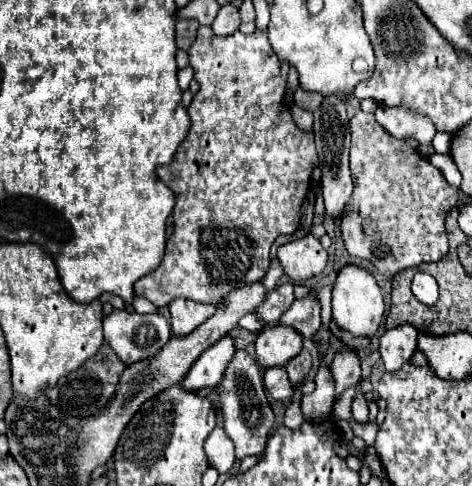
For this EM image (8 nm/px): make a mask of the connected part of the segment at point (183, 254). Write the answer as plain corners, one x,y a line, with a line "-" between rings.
201,26
197,32
197,38
193,42
193,46
189,48
189,62
195,70
195,80
199,82
199,92
193,96
191,106
187,108
189,118
191,118
191,130
187,134
187,138
179,144
171,164
167,166
159,166
157,174
159,178
175,192
177,196
177,204
173,210
173,218
175,218
175,228
171,238
167,240
165,246
165,256
161,266
147,274
145,278
135,282
135,294
143,296
147,300
151,300
157,308
165,308
171,300
175,298
191,298
195,302
205,302
205,304
219,304
231,290
245,286
245,284
253,284
259,282
267,268
269,268
269,248
271,244
277,240
277,236
283,234
293,234
299,228
299,220
301,220
301,204
307,198
309,192
309,182
311,182
311,172
313,166
317,166
317,152
315,152
315,140
313,140
313,132
305,132
299,130
291,118
291,112
287,108
287,104
283,102
285,96
285,88
287,88
287,72
289,72
289,64
281,62
279,56
275,54
275,50
271,48
269,40
267,40
267,30
255,30
253,34
243,34
243,32
233,32
227,38
215,36
213,30
209,26

